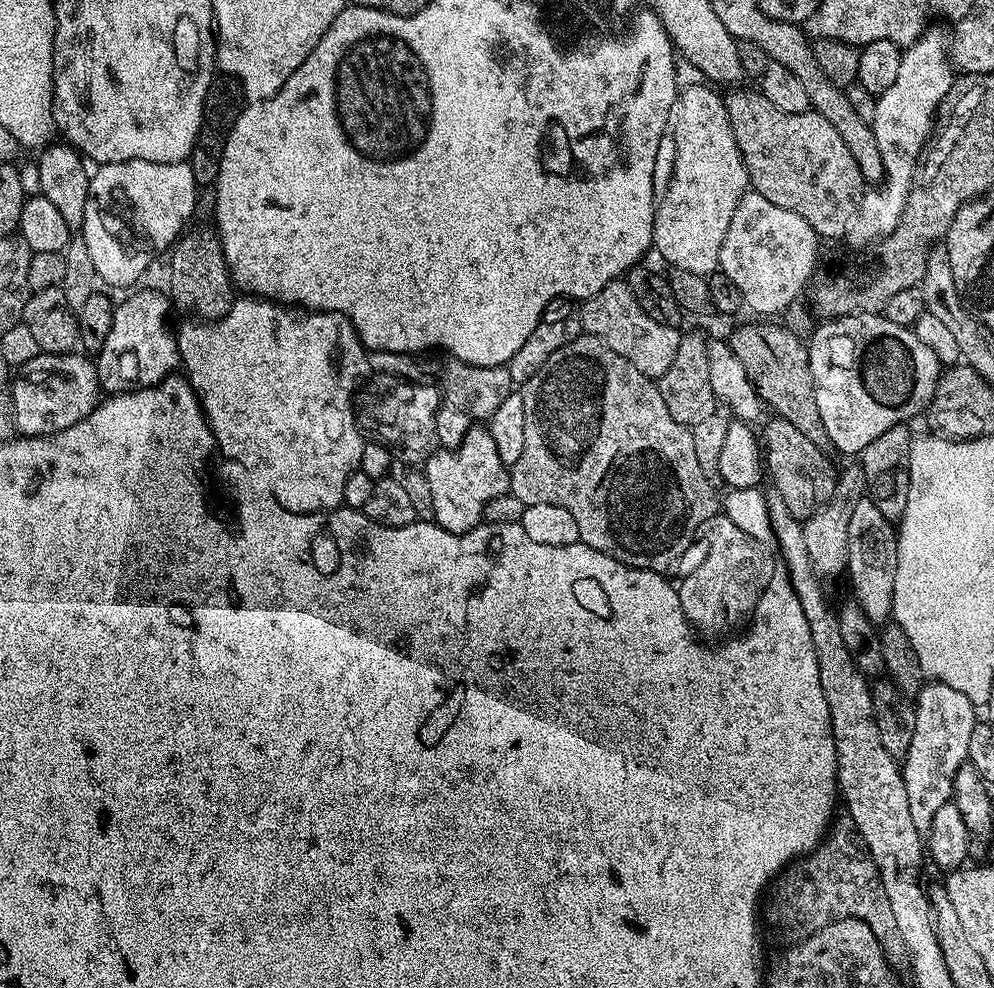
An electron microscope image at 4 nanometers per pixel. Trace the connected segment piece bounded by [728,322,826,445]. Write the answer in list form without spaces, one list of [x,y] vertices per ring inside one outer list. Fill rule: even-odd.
[[[776,322],[760,323],[764,324],[744,324],[728,337],[732,352],[742,362],[742,370],[746,370],[748,380],[756,387],[761,401],[767,407],[769,404],[776,408],[775,415],[779,419],[790,422],[790,426],[802,430],[806,438],[823,445],[826,437],[818,414],[818,402],[814,402],[807,343],[803,339],[800,341],[790,329],[772,324]]]

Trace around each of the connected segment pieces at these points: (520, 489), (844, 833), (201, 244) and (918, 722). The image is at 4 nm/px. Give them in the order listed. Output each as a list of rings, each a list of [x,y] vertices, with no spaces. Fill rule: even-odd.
[[[582,334],[566,342],[566,346],[554,350],[554,354],[546,358],[542,370],[538,370],[534,378],[530,378],[522,385],[522,391],[526,406],[526,443],[518,462],[510,465],[510,490],[514,498],[518,498],[526,506],[529,504],[562,506],[562,510],[570,510],[574,523],[578,526],[579,543],[607,556],[613,556],[629,568],[645,568],[651,572],[667,573],[666,570],[671,564],[678,563],[687,554],[696,531],[698,536],[701,529],[718,515],[721,508],[720,500],[716,497],[711,482],[708,481],[711,480],[709,473],[704,472],[698,462],[691,427],[674,422],[674,418],[670,418],[670,410],[666,410],[666,402],[662,402],[659,383],[653,377],[642,374],[638,366],[630,366],[630,362],[626,362],[622,354],[614,354],[614,350],[610,350],[610,346],[606,346],[606,342],[602,342],[597,336]]]
[[[844,814],[839,820],[840,817],[811,852],[787,865],[788,876],[784,876],[784,880],[775,880],[771,885],[772,905],[768,908],[768,920],[774,927],[796,936],[792,938],[808,936],[811,932],[817,932],[822,926],[832,924],[836,920],[860,920],[876,935],[889,961],[897,962],[896,960],[900,959],[903,961],[908,955],[907,948],[902,940],[901,931],[898,930],[893,911],[890,910],[889,899],[886,898],[882,878],[878,874],[875,862],[872,861],[872,855],[869,854],[864,839],[860,837],[860,831],[854,826],[850,817]]]
[[[208,226],[208,228],[191,228],[192,227],[189,227],[170,249],[170,255],[167,257],[167,259],[169,258],[169,289],[167,288],[167,291],[170,293],[171,303],[175,305],[175,307],[177,304],[182,311],[197,312],[197,314],[200,315],[197,317],[203,318],[205,321],[219,319],[228,312],[234,299],[232,276],[228,273],[228,263],[224,257],[224,251],[220,245],[220,237],[217,236],[215,227]]]
[[[939,682],[925,683],[914,697],[914,707],[916,717],[912,727],[910,746],[902,758],[902,771],[906,786],[906,803],[910,806],[910,818],[916,829],[921,834],[926,834],[930,830],[930,822],[934,822],[934,813],[951,801],[954,774],[958,774],[958,770],[967,761],[970,733],[974,731],[974,726],[978,723],[978,716],[976,716],[978,708],[970,702],[970,698],[966,698],[966,694],[954,690],[954,686],[946,686]]]

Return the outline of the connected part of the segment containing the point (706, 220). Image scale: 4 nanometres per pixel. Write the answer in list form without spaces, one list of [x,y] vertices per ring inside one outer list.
[[[707,83],[692,84],[688,89],[681,91],[676,98],[676,104],[672,107],[670,117],[670,140],[672,136],[672,177],[668,180],[668,189],[663,189],[656,206],[656,217],[652,223],[652,242],[655,251],[660,251],[662,259],[668,263],[668,266],[678,270],[690,270],[690,274],[698,274],[705,278],[712,275],[720,267],[720,251],[722,250],[722,238],[726,238],[726,230],[730,230],[730,218],[734,218],[734,210],[738,206],[741,197],[744,196],[746,189],[749,187],[748,171],[744,165],[743,158],[740,157],[738,142],[735,141],[735,135],[732,133],[730,118],[727,116],[727,106],[725,97],[716,92],[715,87]]]

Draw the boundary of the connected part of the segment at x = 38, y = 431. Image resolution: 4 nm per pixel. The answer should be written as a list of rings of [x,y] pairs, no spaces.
[[[79,351],[41,352],[19,365],[17,372],[20,373],[11,377],[10,391],[14,422],[21,436],[46,436],[58,432],[78,422],[98,403],[96,392],[99,393],[101,387],[96,379],[96,365]]]

